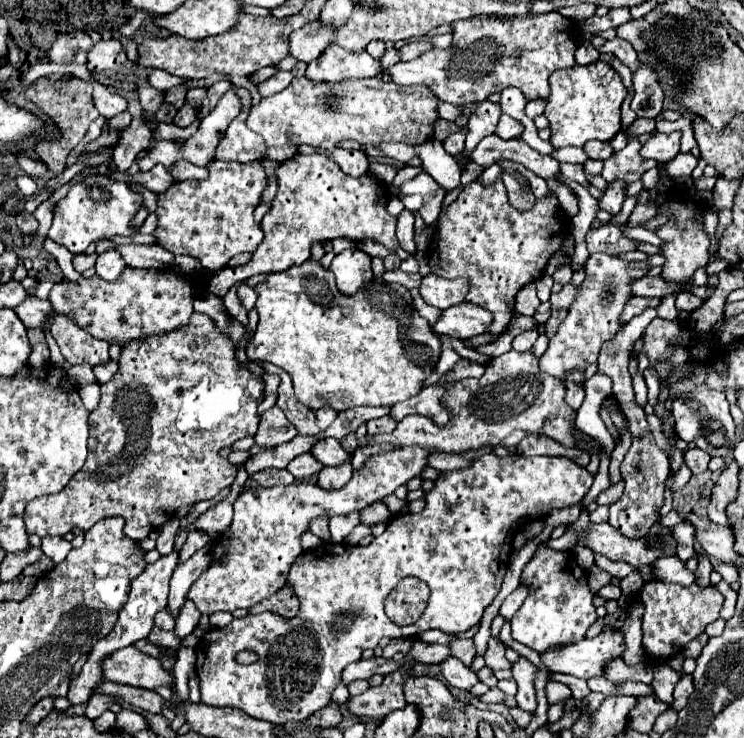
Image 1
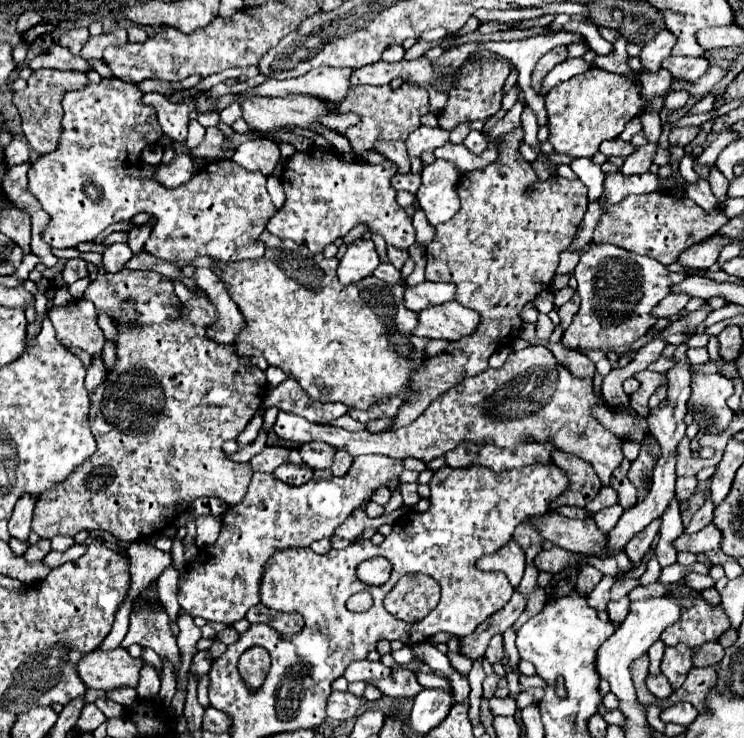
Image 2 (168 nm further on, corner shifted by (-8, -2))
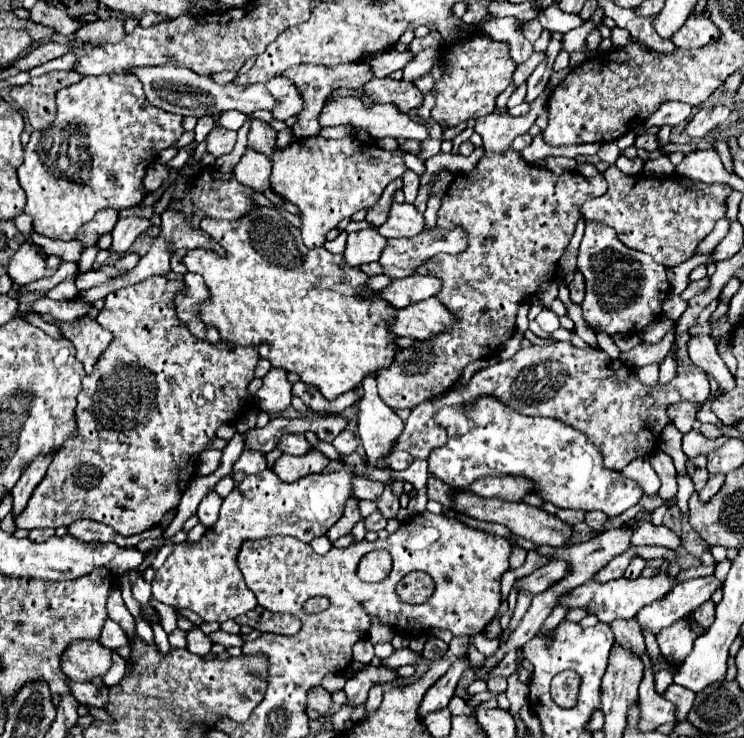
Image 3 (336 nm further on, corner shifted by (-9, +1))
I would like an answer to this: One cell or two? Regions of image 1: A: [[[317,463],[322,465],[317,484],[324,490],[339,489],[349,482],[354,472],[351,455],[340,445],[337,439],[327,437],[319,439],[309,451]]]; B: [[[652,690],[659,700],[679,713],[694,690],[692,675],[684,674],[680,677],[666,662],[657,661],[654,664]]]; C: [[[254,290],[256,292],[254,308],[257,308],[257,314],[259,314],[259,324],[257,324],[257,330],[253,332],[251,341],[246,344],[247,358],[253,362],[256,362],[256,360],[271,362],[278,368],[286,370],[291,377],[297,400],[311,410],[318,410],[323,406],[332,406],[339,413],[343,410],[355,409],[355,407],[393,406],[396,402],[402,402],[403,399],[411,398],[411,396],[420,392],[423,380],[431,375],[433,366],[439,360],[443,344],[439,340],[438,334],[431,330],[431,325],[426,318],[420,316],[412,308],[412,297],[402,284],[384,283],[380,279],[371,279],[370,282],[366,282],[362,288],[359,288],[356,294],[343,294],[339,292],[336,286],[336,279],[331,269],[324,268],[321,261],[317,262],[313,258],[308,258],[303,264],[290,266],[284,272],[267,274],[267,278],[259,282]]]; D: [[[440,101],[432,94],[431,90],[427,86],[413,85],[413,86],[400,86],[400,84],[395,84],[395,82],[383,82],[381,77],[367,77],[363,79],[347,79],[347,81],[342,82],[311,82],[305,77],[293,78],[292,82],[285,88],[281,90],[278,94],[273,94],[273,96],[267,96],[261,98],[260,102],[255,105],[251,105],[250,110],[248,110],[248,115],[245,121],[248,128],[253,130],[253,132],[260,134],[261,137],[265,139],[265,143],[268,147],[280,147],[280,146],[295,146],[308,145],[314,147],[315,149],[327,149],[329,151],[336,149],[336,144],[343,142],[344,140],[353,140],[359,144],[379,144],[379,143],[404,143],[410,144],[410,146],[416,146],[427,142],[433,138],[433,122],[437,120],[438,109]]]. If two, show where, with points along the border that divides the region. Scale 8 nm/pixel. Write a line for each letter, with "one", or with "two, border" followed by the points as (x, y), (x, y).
A: two, border (349, 463), (343, 461), (336, 465), (325, 465), (322, 467)
B: two, border (680, 677), (672, 691), (672, 702), (670, 705)
C: one
D: one

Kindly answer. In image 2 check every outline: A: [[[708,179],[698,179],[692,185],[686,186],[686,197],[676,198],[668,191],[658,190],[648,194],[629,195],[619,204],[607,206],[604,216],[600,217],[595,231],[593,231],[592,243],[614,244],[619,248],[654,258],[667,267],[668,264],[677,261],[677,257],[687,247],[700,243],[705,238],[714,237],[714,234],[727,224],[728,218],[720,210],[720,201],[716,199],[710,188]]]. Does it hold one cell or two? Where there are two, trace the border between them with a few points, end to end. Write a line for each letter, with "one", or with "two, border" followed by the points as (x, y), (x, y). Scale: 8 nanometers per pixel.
A: two, border (686, 197), (692, 199), (706, 211), (712, 212), (719, 209)

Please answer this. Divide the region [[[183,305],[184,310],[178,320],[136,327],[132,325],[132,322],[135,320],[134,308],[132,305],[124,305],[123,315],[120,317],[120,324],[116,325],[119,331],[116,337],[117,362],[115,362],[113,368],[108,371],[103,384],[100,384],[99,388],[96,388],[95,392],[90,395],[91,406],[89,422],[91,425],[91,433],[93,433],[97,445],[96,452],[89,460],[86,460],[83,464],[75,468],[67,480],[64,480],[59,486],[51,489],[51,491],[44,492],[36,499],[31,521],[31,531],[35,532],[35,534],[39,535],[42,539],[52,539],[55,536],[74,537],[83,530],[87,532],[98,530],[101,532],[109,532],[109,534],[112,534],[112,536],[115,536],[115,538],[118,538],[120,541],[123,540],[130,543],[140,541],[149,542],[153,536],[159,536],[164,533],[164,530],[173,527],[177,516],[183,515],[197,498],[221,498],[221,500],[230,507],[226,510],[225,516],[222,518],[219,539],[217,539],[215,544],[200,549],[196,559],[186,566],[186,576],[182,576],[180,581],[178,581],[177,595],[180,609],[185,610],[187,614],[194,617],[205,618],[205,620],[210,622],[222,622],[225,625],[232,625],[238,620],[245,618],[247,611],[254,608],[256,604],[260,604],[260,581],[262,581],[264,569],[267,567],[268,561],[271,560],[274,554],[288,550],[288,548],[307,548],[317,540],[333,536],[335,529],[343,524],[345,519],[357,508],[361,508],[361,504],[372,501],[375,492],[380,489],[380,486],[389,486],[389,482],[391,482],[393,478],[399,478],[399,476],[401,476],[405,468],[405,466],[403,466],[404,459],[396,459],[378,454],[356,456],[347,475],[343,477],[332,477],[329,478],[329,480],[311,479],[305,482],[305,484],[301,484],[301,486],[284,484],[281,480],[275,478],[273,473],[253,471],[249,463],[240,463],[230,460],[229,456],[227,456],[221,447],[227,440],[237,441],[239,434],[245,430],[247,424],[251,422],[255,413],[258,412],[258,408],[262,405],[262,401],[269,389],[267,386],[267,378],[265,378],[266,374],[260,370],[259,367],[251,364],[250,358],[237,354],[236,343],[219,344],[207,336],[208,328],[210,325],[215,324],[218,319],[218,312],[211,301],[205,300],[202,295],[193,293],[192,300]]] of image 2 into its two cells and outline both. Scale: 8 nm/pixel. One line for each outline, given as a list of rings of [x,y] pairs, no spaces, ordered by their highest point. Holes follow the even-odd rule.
[[[193,293],[192,300],[183,305],[184,310],[178,320],[136,327],[132,325],[132,322],[135,320],[134,308],[132,305],[124,305],[120,324],[116,325],[119,331],[116,337],[117,362],[108,371],[103,384],[100,384],[99,388],[96,388],[95,392],[90,395],[89,422],[91,433],[93,433],[97,445],[96,452],[89,460],[75,468],[67,480],[64,480],[59,486],[51,489],[51,491],[44,492],[36,499],[31,521],[31,531],[35,532],[42,539],[52,539],[55,536],[74,537],[83,530],[87,532],[98,530],[109,532],[109,534],[112,534],[120,541],[123,540],[130,543],[149,542],[153,536],[159,536],[164,533],[164,530],[173,527],[177,516],[183,515],[197,498],[221,498],[228,506],[235,507],[235,504],[239,504],[240,500],[243,500],[245,497],[254,474],[252,466],[249,463],[230,460],[221,447],[227,440],[237,441],[239,434],[245,430],[247,424],[251,422],[255,413],[258,412],[258,408],[262,405],[262,401],[269,389],[267,378],[265,378],[266,374],[259,367],[251,364],[250,358],[237,354],[236,343],[219,344],[207,336],[208,328],[210,325],[215,324],[218,319],[218,312],[211,301],[205,300],[202,295]]]
[[[378,454],[356,456],[347,475],[329,480],[311,479],[301,486],[284,484],[273,473],[254,471],[243,500],[226,510],[219,539],[215,544],[200,549],[196,559],[186,566],[186,576],[182,576],[177,585],[180,609],[191,616],[225,625],[245,618],[247,611],[260,604],[260,581],[271,557],[288,548],[307,548],[317,540],[333,536],[335,529],[357,508],[361,508],[361,504],[372,501],[380,486],[389,486],[393,478],[401,476],[405,468],[403,460]]]

